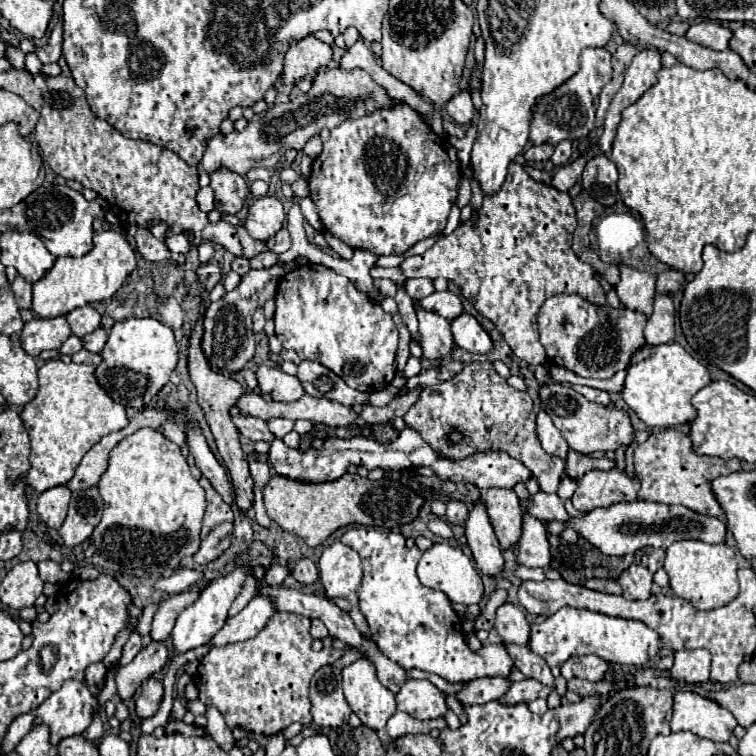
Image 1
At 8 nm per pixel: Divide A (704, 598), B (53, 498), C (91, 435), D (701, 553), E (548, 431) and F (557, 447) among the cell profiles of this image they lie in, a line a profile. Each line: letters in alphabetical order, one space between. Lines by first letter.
A D
B
C
E F

